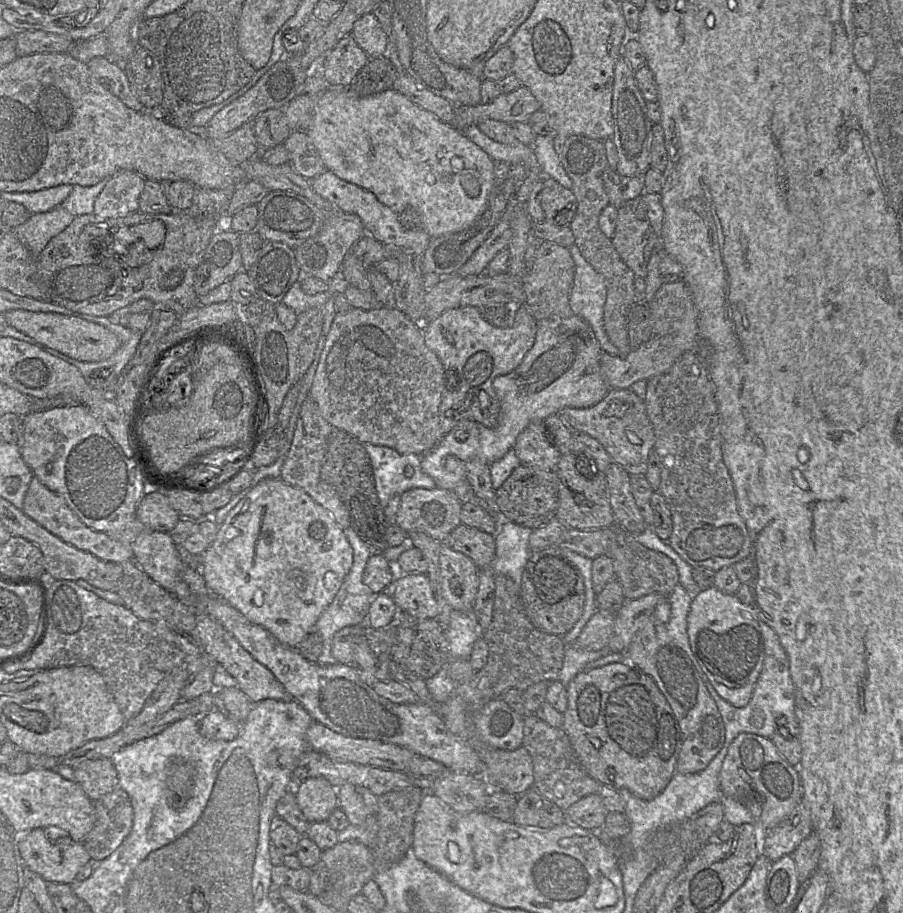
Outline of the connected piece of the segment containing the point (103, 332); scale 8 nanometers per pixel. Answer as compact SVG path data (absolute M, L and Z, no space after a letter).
M11 310L4 313L4 316L16 330L33 338L38 343L78 361L100 362L106 360L114 354L120 345L118 338L110 330L78 316L27 310Z

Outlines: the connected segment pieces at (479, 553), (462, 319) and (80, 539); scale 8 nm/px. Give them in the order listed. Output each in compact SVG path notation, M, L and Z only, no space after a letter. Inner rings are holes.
M462 523L442 544L469 557L479 569L490 568L496 555L495 535Z
M473 306L449 309L438 318L421 324L421 327L425 345L435 353L446 371L446 388L439 409L442 437L463 419L495 427L500 421L501 406L493 386L494 380L519 367L535 342L538 321L528 306L518 307L514 322L508 328L491 325L481 309ZM447 372L455 373L457 384L450 385Z
M35 476L32 478L25 495L23 512L38 525L61 539L63 542L82 551L89 552L103 561L122 563L133 560L133 550L130 545L123 545L107 534L95 531L86 526L68 507L61 496L49 490Z

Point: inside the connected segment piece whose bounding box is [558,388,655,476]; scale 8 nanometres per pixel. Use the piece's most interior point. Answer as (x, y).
(620, 422)

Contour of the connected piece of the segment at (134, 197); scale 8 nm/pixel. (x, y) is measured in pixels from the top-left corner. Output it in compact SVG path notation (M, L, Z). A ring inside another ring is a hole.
M135 171L116 173L96 198L93 214L112 218L139 211L139 198L145 181L146 179Z

